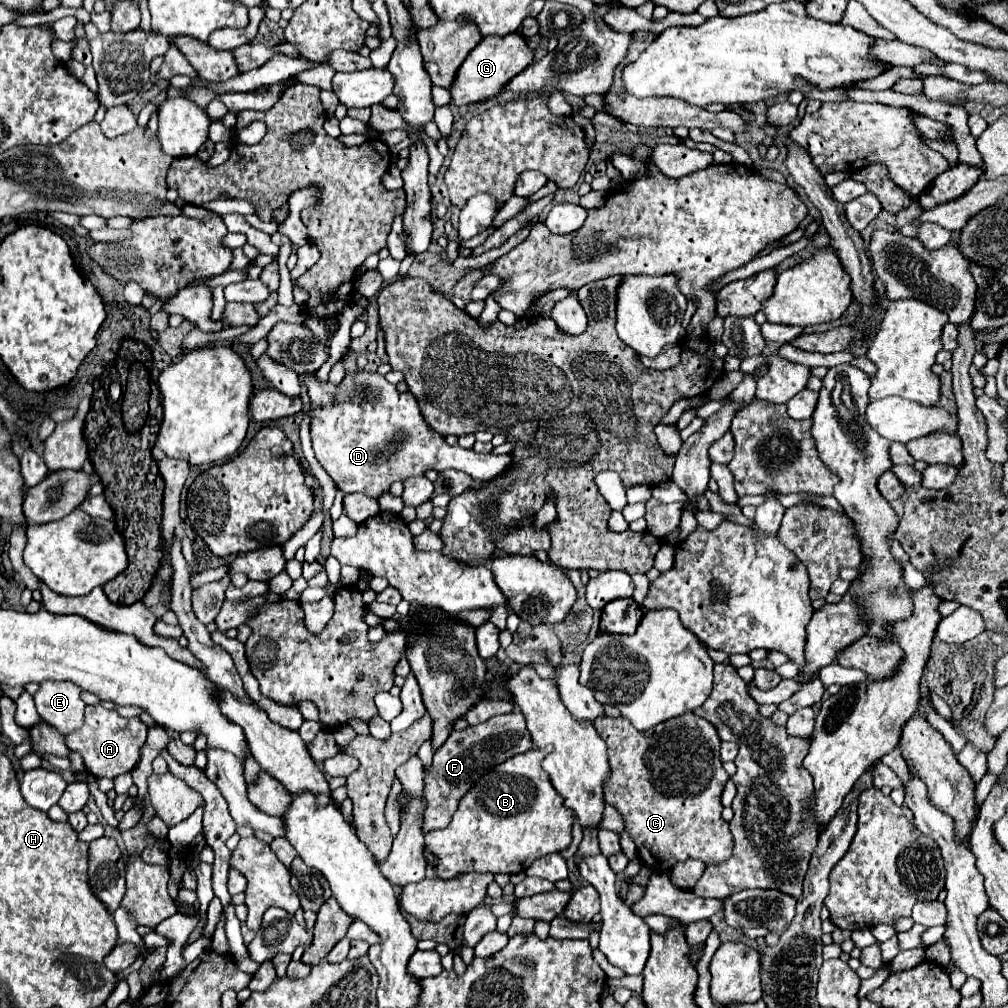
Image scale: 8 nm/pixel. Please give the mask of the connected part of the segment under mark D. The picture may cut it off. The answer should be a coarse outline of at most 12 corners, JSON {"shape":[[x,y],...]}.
{"shape":[[307,374],[317,460],[377,498],[427,470],[491,480],[511,456],[449,446],[381,374]]}

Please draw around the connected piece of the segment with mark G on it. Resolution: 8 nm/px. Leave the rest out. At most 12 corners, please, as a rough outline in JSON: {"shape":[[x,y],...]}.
{"shape":[[519,32],[483,38],[465,58],[457,106],[495,96],[527,68]]}

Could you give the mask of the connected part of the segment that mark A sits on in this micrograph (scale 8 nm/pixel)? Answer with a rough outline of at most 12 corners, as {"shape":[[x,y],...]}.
{"shape":[[87,706],[67,734],[95,778],[133,772],[147,726]]}

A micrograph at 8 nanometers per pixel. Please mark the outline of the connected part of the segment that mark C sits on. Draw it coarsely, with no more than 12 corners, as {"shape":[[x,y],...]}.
{"shape":[[693,712],[599,716],[637,856],[731,858],[721,740]]}

